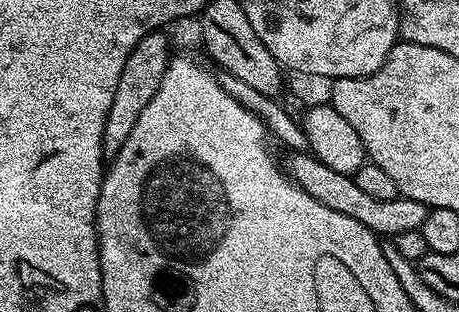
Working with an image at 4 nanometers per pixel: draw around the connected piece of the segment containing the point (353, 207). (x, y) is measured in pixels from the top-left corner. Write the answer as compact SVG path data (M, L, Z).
M290 152L287 157L289 158L283 161L283 169L290 181L307 191L307 195L319 199L323 207L331 207L331 211L339 211L339 215L351 215L355 223L363 223L363 227L377 234L378 238L392 239L403 231L415 231L427 219L430 210L428 205L400 195L395 199L374 199L359 188L359 183L355 183L350 174L331 171L327 163L323 163L310 152Z

